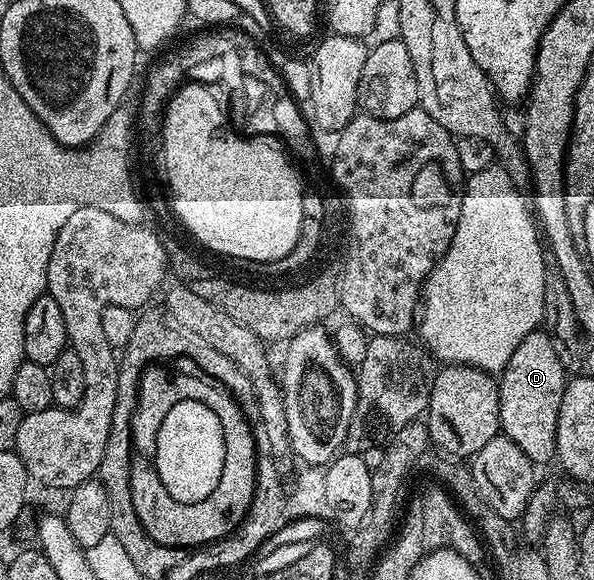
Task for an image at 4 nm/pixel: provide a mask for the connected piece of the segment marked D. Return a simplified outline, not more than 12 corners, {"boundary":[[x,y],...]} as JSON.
{"boundary":[[537,330],[499,381],[499,427],[536,466],[556,459],[569,373]]}

